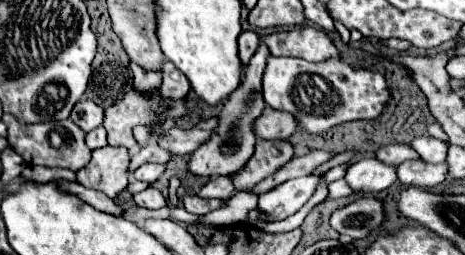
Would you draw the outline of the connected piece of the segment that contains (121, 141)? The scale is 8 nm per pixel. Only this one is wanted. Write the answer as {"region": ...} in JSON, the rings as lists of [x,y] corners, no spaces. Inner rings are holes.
{"region":[[[128,91],[124,99],[114,103],[104,111],[104,129],[108,131],[108,145],[112,147],[126,147],[134,151],[138,145],[132,137],[132,129],[138,125],[160,123],[164,125],[168,119],[178,119],[186,113],[184,101],[170,103],[162,101],[158,91],[150,97],[136,95]]]}

